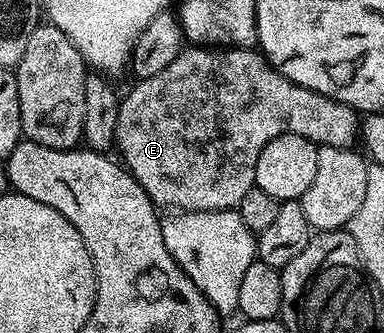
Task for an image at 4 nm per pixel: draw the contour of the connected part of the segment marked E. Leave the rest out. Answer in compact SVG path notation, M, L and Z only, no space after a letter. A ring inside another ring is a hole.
M185 48L158 76L135 84L137 86L120 100L114 150L124 169L148 193L152 203L157 208L169 206L172 212L239 207L249 185L256 181L256 165L262 148L278 136L302 136L317 148L352 148L360 136L362 118L357 111L330 96L322 96L322 92L286 80L263 54L252 48Z

